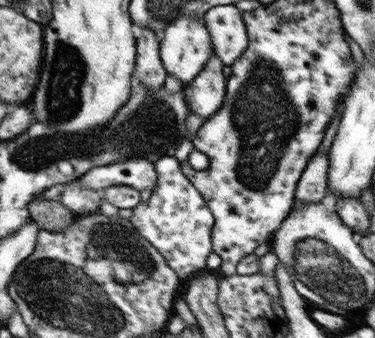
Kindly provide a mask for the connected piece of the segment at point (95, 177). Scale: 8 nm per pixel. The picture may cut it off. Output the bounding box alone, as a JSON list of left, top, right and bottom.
[77,157,157,194]

